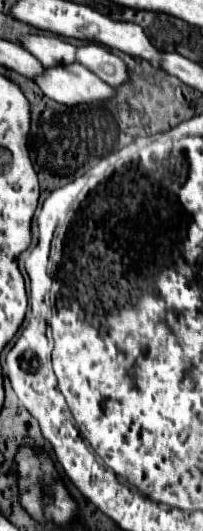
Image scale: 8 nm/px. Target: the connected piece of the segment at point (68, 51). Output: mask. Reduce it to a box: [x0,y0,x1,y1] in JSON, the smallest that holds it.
[22,36,76,68]

